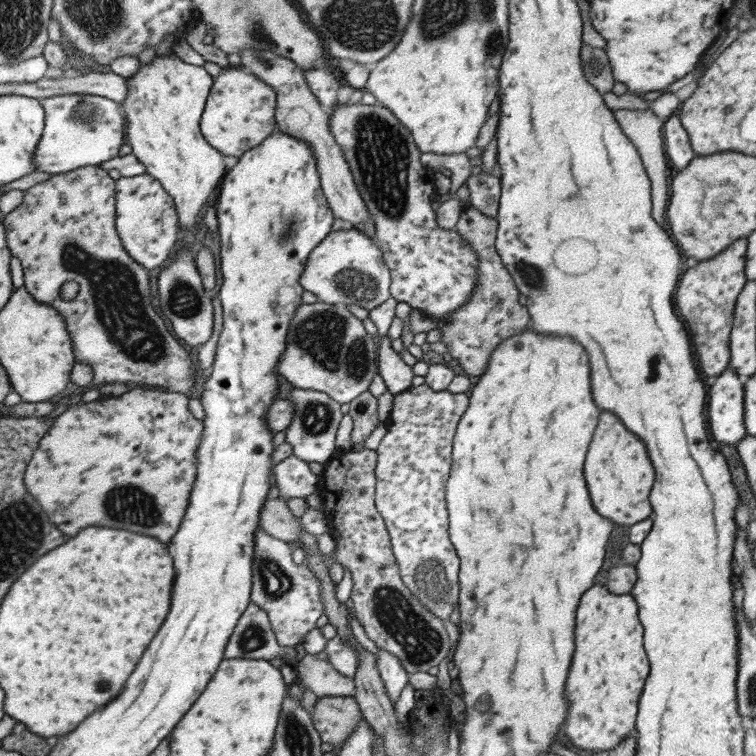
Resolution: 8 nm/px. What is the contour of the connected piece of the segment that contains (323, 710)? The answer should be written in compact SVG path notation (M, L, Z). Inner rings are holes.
M320 696L316 698L310 719L321 743L339 750L341 744L362 718L356 700L351 696Z

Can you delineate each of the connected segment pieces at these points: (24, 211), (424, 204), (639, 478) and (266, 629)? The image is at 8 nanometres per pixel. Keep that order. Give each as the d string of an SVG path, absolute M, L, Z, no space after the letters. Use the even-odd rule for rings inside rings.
M82 166L66 173L51 175L43 182L39 182L30 188L22 191L22 201L19 206L16 206L9 214L6 214L2 219L2 225L5 229L5 238L7 248L13 257L18 258L23 268L23 288L29 296L34 298L34 301L40 302L43 305L52 306L57 316L63 318L65 330L67 330L74 359L77 363L88 364L91 366L93 376L91 382L86 385L85 390L91 390L93 386L101 387L109 383L135 382L137 386L146 388L155 388L173 393L189 394L195 386L196 371L193 369L191 358L185 351L185 348L179 344L177 338L169 331L167 322L155 313L151 305L151 296L149 294L149 278L148 270L139 266L125 253L121 241L117 236L114 227L114 180L107 175L107 171L97 166ZM65 282L75 282L79 287L75 298L71 300L63 300L59 297L59 289Z
M337 103L331 109L328 115L329 132L343 153L356 189L374 224L373 240L390 275L390 297L397 302L406 302L412 309L421 309L435 320L449 316L471 298L473 286L477 286L478 259L454 228L443 230L436 225L435 213L431 209L431 201L437 194L432 181L434 171L421 164L421 152L415 146L412 134L383 105Z
M600 411L598 420L583 464L591 504L603 518L609 518L615 524L631 526L652 514L647 494L653 484L653 466L647 458L643 442L637 440L630 430L625 430L617 416Z
M250 602L239 615L226 642L223 656L225 659L266 661L282 656L288 662L296 664L305 653L301 644L281 648L271 630L268 616L256 604Z

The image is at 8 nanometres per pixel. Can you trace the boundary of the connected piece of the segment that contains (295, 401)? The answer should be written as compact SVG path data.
M296 388L289 390L289 403L292 406L292 417L285 429L284 442L289 443L292 455L299 460L318 462L324 466L337 451L334 436L342 417L340 405L321 392Z

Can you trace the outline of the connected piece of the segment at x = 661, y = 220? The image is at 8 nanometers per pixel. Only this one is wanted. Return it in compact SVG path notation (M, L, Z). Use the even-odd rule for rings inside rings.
M647 109L647 112L639 112L639 128L623 126L621 130L636 148L642 167L650 180L651 216L657 226L667 232L669 228L665 222L665 204L667 204L665 170L667 166L662 139L663 123L661 118Z

